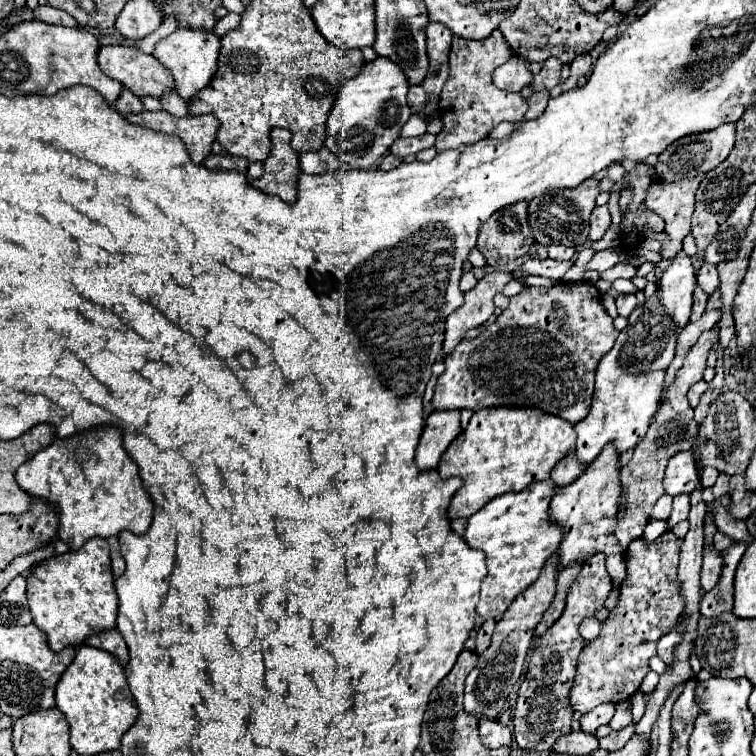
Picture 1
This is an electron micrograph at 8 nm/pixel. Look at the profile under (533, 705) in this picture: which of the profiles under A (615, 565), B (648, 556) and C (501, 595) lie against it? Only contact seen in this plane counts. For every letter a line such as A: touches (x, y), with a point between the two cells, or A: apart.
A: touches (608, 572)
B: touches (574, 678)
C: apart

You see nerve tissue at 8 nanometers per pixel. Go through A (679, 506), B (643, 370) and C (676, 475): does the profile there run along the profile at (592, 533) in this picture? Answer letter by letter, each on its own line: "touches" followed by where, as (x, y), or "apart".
A: apart
B: touches (603, 449)
C: apart

